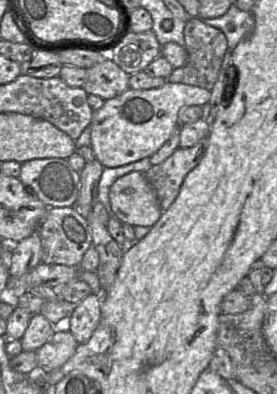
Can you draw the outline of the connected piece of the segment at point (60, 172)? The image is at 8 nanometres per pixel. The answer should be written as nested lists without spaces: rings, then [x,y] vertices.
[[[46,158],[32,159],[21,163],[19,180],[25,187],[31,188],[47,207],[74,206],[80,190],[80,174],[70,165],[68,159]]]

